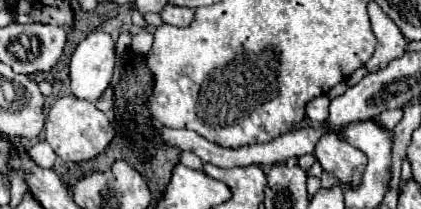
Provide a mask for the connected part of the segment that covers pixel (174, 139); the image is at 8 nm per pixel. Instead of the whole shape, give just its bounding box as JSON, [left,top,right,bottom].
[160,125,344,167]

